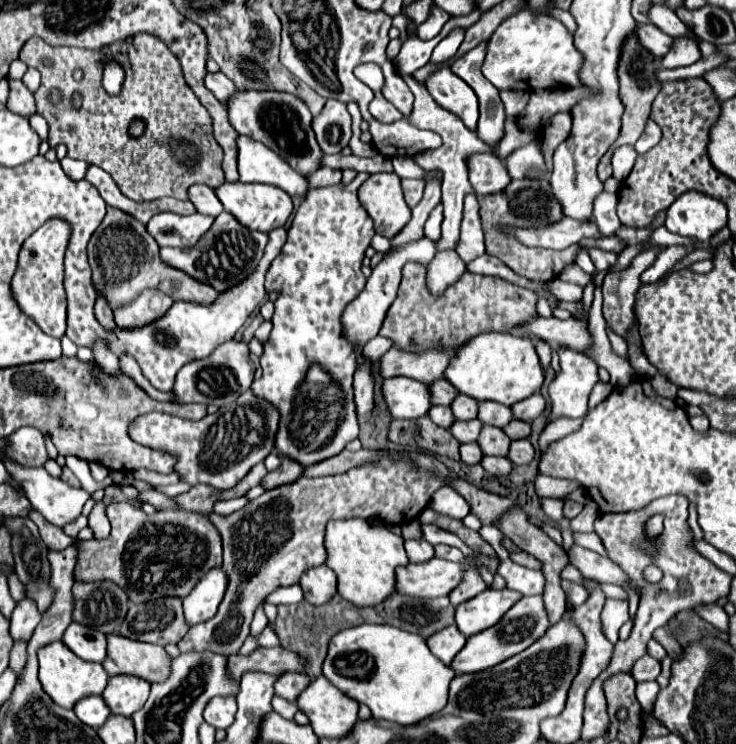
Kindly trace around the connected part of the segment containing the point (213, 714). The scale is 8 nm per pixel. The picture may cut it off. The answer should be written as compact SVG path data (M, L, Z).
M227 696L227 698L213 698L205 712L203 712L203 718L207 724L215 726L215 728L229 728L235 720L235 710L237 710L237 704L235 704L235 698L233 696Z

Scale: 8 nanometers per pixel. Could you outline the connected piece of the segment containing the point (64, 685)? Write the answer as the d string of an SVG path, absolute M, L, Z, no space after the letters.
M51 642L39 650L39 680L43 684L43 690L51 696L55 704L73 710L81 698L101 696L107 686L109 674L101 664L85 662L75 656L63 642Z

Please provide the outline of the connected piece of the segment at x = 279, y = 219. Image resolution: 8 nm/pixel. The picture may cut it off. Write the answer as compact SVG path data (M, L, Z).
M225 182L223 186L219 186L215 190L217 198L221 200L221 204L225 206L227 212L231 212L243 226L251 228L251 230L261 230L261 232L271 232L275 228L281 228L291 210L293 210L293 202L291 198L279 190L277 186L269 186L269 184L245 184L245 182Z

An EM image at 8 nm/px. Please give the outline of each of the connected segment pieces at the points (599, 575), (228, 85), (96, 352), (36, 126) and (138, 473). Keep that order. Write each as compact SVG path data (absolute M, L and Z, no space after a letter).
M573 546L571 554L569 554L569 562L573 566L577 566L585 578L591 578L597 582L611 582L611 584L629 582L627 574L621 572L621 568L617 564L613 564L613 560L599 556L591 550L585 550L581 546Z
M223 72L207 74L205 86L207 86L207 88L217 96L217 100L221 100L223 104L225 104L225 100L229 100L229 96L233 96L233 92L237 92L235 84L233 84Z
M99 340L97 344L93 344L93 356L95 356L97 364L101 364L101 368L105 368L107 374L115 374L121 368L117 356L113 356L113 352L109 352L109 348L105 348L105 340Z
M35 114L35 116L31 116L29 118L29 124L31 124L31 128L39 134L39 138L41 140L47 140L47 134L49 134L49 128L47 128L47 122L39 116L39 114Z
M135 470L133 472L137 480L145 480L153 486L167 486L167 484L177 484L181 482L181 474L179 472L171 472L171 474L157 474L151 470Z

